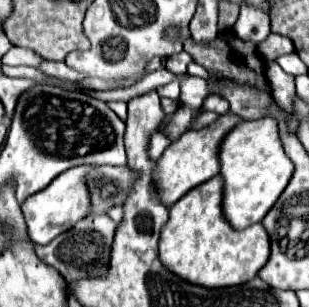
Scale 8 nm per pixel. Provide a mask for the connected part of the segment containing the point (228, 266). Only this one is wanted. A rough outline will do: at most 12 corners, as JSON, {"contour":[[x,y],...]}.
{"contour":[[223,176],[169,210],[159,258],[207,288],[245,284],[271,256],[263,224],[235,230]]}

